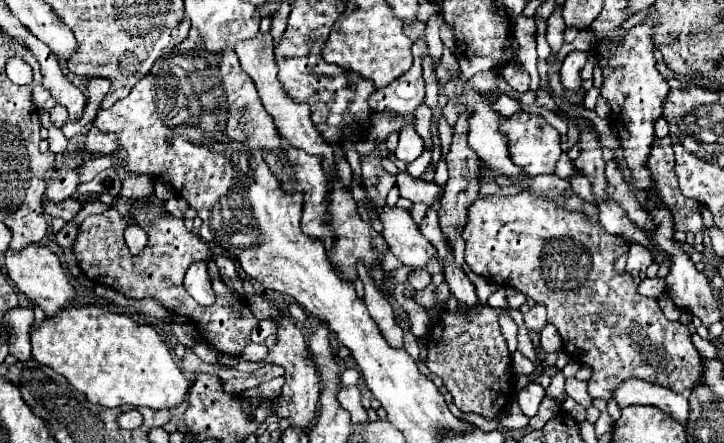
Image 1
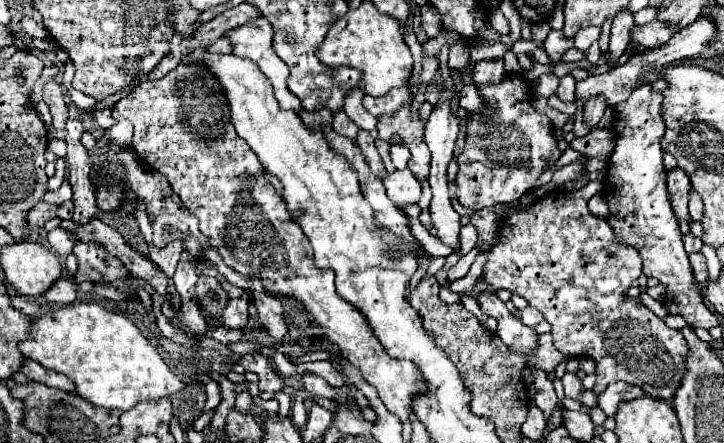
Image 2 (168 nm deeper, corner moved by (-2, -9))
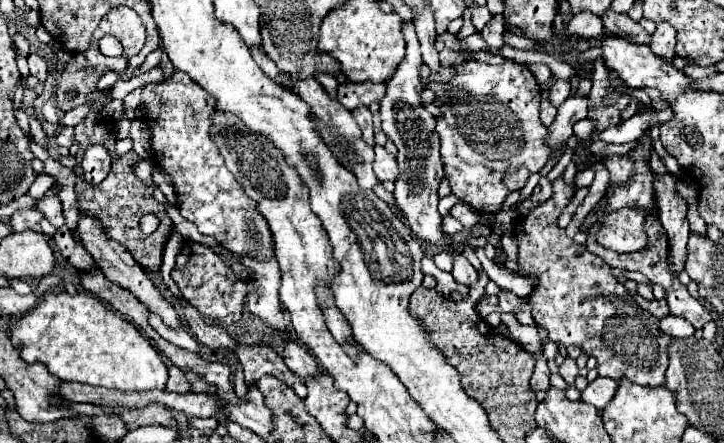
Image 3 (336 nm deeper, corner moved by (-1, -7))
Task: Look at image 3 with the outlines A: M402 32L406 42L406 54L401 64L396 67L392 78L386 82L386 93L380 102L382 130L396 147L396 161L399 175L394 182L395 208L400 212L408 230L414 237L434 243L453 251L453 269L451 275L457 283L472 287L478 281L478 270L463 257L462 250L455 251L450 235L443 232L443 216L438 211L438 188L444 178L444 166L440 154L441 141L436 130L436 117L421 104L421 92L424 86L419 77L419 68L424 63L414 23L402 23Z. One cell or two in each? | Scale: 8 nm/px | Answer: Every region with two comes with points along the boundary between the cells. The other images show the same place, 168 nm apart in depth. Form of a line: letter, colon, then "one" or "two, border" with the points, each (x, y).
A: one

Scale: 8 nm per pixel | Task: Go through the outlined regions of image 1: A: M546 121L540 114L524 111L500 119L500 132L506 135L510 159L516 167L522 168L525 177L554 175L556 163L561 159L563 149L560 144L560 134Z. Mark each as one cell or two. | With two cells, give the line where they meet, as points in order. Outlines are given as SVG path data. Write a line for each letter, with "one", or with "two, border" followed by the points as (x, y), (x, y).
A: one

